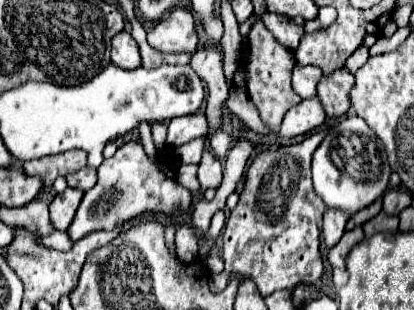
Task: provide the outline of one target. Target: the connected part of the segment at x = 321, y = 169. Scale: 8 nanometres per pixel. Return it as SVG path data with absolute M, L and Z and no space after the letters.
M355 114L347 116L339 124L335 124L333 130L327 134L327 138L321 142L321 146L313 154L315 192L323 198L327 208L335 208L335 210L341 210L347 214L355 214L355 212L363 210L365 206L373 204L377 198L381 198L388 189L391 174L392 170L387 162L383 142L365 124L365 120L361 120Z

